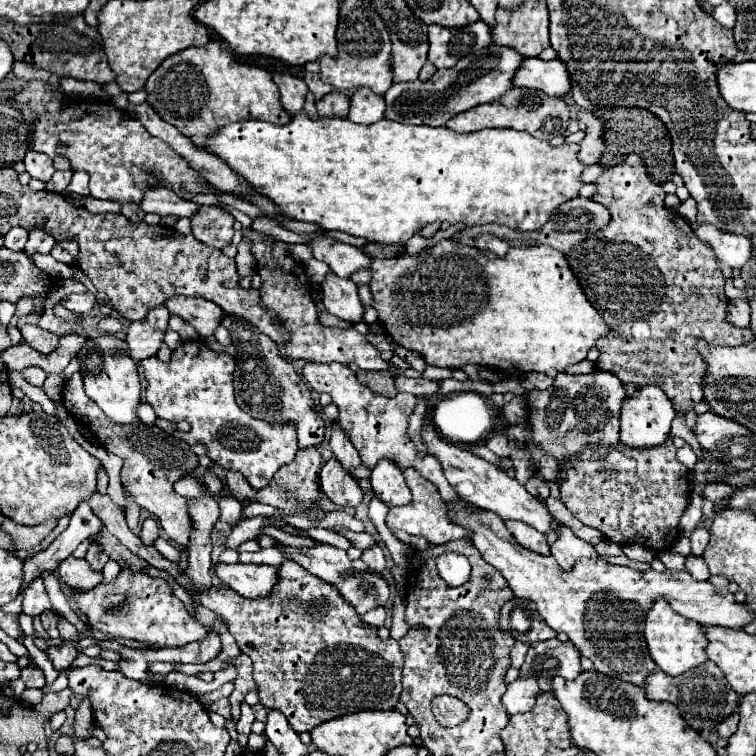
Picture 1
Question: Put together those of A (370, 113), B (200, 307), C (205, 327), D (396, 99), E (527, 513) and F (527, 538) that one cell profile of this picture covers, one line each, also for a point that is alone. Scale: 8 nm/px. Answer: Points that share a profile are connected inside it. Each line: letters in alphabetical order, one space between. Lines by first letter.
A
B C
D
E
F

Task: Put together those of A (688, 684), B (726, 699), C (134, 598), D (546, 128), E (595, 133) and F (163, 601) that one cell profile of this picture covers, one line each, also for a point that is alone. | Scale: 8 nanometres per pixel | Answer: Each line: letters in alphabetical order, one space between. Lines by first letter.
A B
C F
D
E

